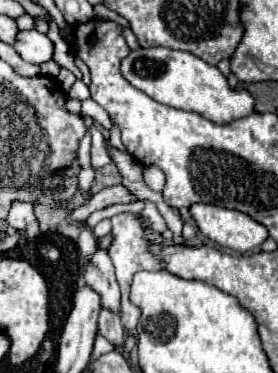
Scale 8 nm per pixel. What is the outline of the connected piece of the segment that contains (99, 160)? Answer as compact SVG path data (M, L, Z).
M92 126L90 128L90 136L92 136L92 166L94 168L102 168L102 166L110 164L112 158L108 156L108 152L104 148L104 136L102 136L102 132L96 126Z

